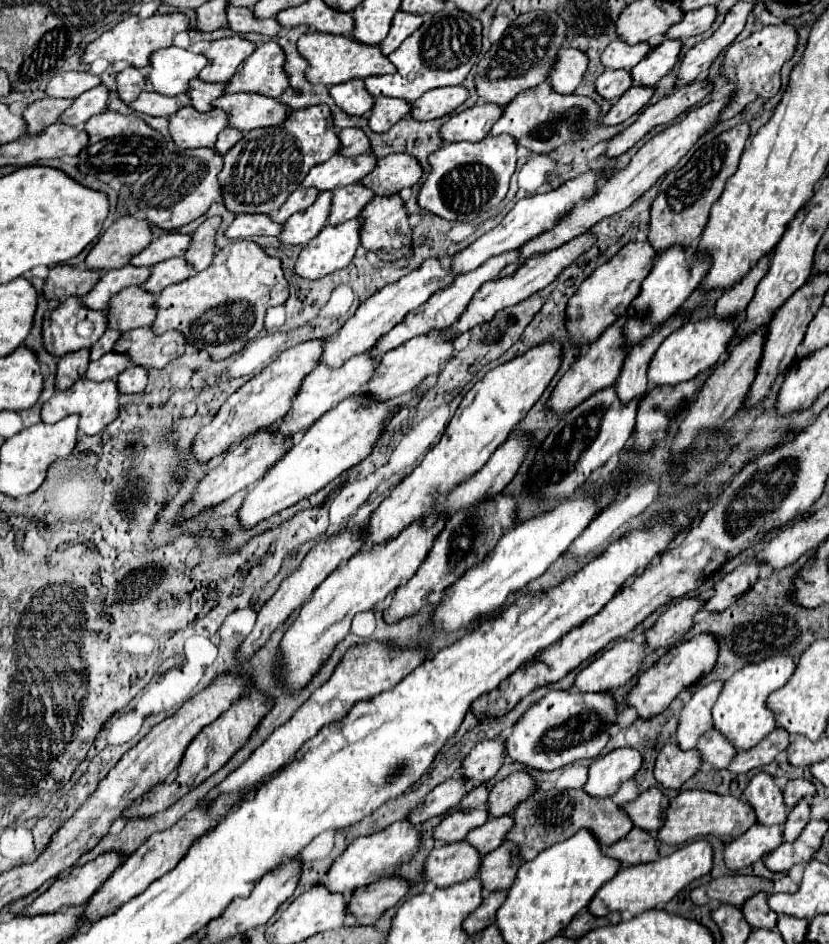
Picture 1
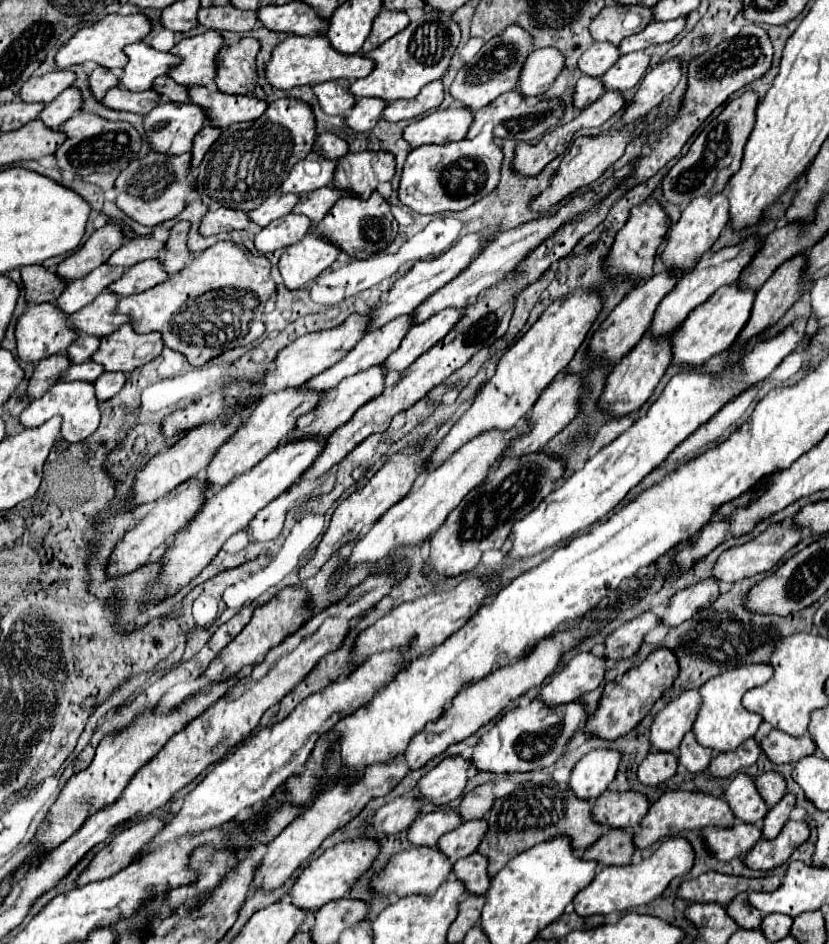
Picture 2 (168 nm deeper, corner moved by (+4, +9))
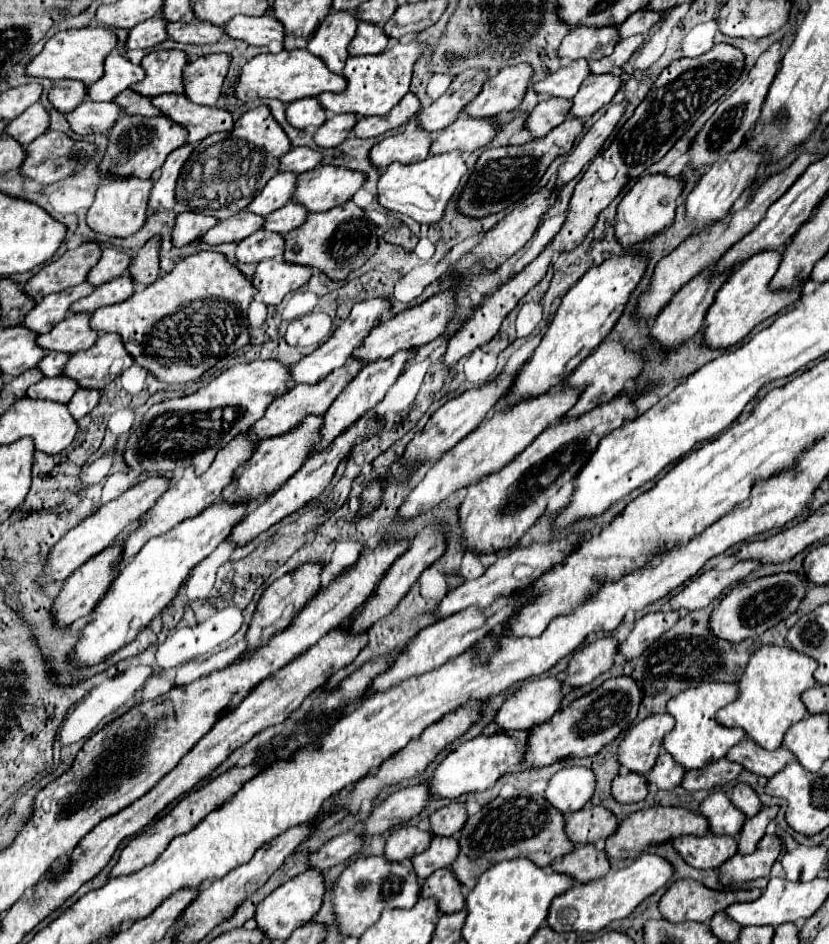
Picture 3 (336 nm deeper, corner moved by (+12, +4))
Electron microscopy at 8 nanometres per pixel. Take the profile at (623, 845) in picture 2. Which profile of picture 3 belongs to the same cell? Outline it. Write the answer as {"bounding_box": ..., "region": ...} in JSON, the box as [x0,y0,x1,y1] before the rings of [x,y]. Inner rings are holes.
{"bounding_box":[553,845,611,883],"region":[[[575,845],[569,855],[553,861],[553,869],[571,875],[579,883],[589,883],[605,877],[611,869],[611,861],[607,853],[595,849],[595,845]]]}

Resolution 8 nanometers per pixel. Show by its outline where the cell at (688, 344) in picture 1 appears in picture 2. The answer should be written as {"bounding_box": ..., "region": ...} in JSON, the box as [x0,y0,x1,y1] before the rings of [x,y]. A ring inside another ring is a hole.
{"bounding_box":[671,280,757,366],"region":[[[739,280],[727,286],[721,286],[705,304],[695,308],[687,316],[687,320],[683,320],[681,326],[671,334],[673,336],[673,362],[701,366],[711,356],[727,350],[737,340],[739,332],[745,328],[745,322],[749,320],[755,294],[757,290],[741,288]]]}

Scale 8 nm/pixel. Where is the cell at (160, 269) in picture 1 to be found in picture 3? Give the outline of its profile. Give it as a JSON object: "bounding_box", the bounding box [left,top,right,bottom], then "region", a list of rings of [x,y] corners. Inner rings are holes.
{"bounding_box":[71,275,135,313],"region":[[[123,275],[109,283],[103,283],[91,295],[75,301],[71,305],[71,313],[83,313],[83,311],[93,313],[99,307],[121,303],[121,301],[129,299],[133,293],[135,293],[135,279],[131,275]]]}

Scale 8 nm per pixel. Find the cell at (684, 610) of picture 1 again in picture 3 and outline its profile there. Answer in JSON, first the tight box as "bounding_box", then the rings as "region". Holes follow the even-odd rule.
{"bounding_box":[561,637,619,687],"region":[[[603,637],[595,643],[587,643],[579,653],[569,659],[567,671],[561,681],[569,687],[581,687],[597,679],[601,673],[613,667],[613,659],[619,651],[619,641],[615,637]]]}

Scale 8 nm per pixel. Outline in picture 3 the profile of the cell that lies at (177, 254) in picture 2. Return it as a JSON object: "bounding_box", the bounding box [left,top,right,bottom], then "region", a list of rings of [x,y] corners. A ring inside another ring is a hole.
{"bounding_box":[129,237,161,285],"region":[[[151,237],[139,253],[133,257],[133,263],[129,267],[131,277],[137,283],[151,285],[161,277],[161,265],[159,265],[159,251],[161,251],[161,237]]]}

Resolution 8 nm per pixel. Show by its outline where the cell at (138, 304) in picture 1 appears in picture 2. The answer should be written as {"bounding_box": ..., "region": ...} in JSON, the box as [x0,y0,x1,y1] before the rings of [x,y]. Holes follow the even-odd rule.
{"bounding_box":[67,290,129,338],"region":[[[105,290],[83,310],[67,316],[67,322],[73,330],[77,330],[77,334],[89,334],[97,338],[109,336],[129,320],[123,314],[113,314],[113,310],[117,308],[117,300],[119,298],[115,294],[109,294]]]}

